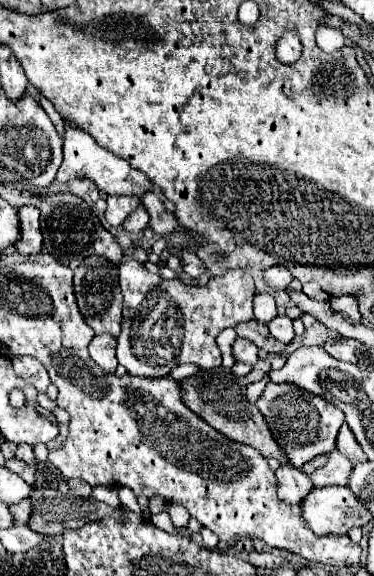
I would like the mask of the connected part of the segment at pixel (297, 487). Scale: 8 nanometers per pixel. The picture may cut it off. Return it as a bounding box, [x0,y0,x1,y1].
[277,466,313,504]

